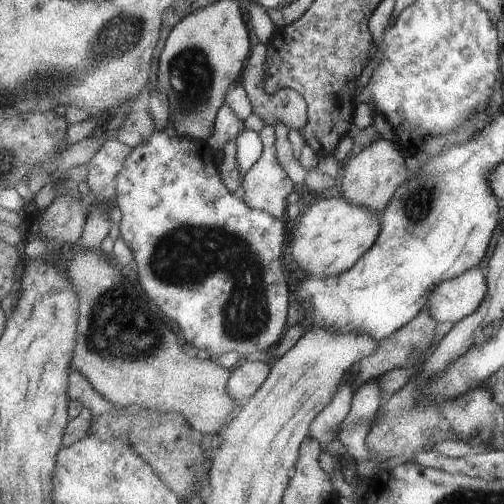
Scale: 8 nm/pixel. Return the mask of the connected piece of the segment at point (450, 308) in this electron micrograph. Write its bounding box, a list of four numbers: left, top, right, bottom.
[424,267,488,325]

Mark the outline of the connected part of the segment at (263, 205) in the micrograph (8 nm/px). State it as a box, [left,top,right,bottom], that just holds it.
[242,124,300,220]

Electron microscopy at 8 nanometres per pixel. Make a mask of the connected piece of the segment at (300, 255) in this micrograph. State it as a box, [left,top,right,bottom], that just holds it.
[290,192,383,277]

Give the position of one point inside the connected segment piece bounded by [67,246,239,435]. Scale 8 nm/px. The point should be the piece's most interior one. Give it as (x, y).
(133, 358)

